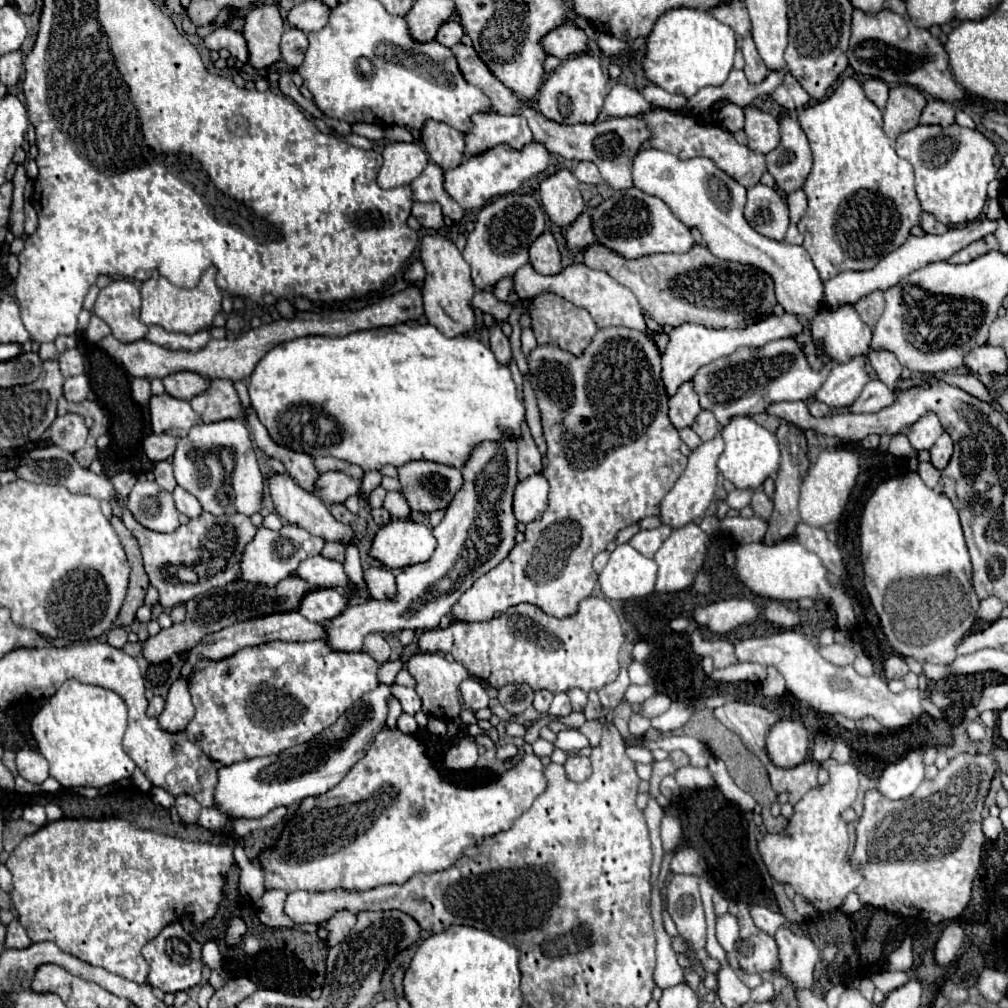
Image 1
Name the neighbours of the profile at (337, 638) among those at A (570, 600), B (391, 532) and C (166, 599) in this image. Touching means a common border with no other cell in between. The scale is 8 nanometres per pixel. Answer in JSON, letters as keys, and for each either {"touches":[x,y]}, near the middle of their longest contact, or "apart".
{"A":{"touches":[473,583]},"B":{"touches":[425,559]},"C":"apart"}

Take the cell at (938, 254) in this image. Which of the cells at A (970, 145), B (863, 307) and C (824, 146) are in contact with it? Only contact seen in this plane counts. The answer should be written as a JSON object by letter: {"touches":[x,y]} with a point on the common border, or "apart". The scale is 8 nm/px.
{"A":{"touches":[965,222]},"B":{"touches":[868,293]},"C":{"touches":[871,267]}}

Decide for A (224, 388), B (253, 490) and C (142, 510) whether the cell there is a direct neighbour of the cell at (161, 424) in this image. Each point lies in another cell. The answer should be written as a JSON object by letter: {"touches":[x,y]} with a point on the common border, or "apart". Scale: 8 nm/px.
{"A":{"touches":[195,411]},"B":{"touches":[189,429]},"C":"apart"}

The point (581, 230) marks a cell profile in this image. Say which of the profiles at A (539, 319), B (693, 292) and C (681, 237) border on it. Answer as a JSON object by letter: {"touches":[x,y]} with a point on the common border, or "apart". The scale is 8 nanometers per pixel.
{"A":"apart","B":{"touches":[588,244]},"C":{"touches":[592,224]}}

